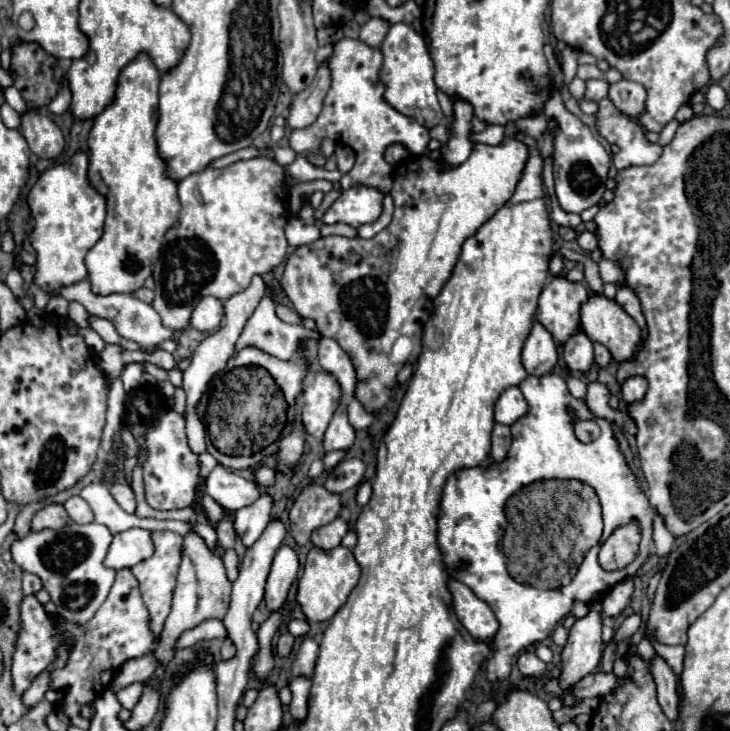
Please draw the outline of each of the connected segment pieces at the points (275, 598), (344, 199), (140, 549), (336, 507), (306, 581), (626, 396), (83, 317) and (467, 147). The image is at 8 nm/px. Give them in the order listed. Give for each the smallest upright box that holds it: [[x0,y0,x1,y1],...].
[[266,545,300,611],[322,187,382,227],[104,529,154,569],[290,483,342,545],[296,545,360,621],[622,377,648,405],[68,301,88,328],[442,101,472,167]]

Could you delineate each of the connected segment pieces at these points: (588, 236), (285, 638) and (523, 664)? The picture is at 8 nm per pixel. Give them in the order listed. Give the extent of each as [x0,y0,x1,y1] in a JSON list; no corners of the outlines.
[[578,231,598,251],[276,633,294,655],[518,651,546,677]]

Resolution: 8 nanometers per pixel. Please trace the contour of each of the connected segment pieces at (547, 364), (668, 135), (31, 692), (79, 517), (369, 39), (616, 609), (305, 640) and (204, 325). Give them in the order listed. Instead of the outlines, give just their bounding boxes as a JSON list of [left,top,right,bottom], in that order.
[[522,321,558,375],[658,119,678,147],[22,669,50,707],[64,495,94,523],[360,17,390,47],[602,577,634,619],[290,637,318,679],[190,297,224,333]]

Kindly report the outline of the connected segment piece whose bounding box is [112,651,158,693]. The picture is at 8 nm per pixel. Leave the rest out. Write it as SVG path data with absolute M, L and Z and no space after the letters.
M150 651L150 655L142 655L142 659L128 659L120 667L120 671L112 683L112 691L116 693L118 689L122 689L130 683L136 683L136 681L146 683L154 675L156 667L158 667L158 659L156 659L154 651Z

